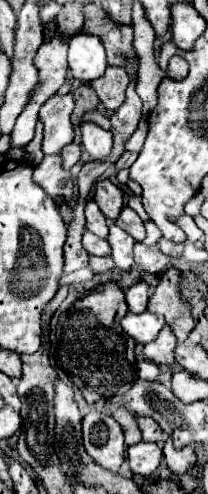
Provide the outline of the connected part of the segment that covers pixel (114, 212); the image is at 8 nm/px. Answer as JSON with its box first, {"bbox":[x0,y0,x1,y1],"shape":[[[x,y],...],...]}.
{"bbox":[94,180,124,222],"shape":[[[100,180],[94,190],[94,200],[106,216],[106,220],[114,222],[124,206],[124,192],[110,180]]]}

